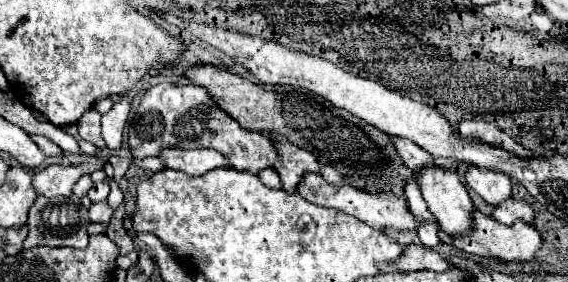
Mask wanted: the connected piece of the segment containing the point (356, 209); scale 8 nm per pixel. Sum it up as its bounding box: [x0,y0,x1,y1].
[297,173,419,231]

